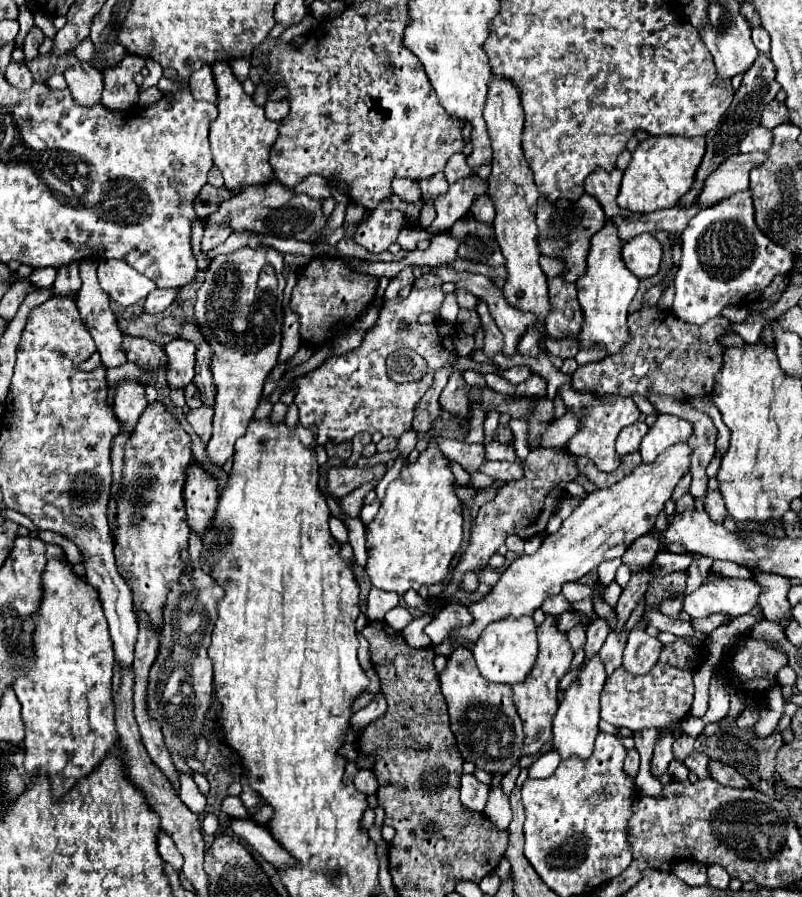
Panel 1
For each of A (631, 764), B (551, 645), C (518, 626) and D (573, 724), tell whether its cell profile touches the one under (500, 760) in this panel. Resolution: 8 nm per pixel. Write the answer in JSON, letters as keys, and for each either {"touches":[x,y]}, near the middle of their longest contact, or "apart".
{"A":"apart","B":{"touches":[520,719]},"C":{"touches":[483,676]},"D":"apart"}

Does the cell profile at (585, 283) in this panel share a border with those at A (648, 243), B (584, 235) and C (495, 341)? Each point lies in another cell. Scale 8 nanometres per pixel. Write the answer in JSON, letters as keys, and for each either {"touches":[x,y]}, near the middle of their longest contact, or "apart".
{"A":{"touches":[626,265]},"B":{"touches":[589,248]},"C":"apart"}

